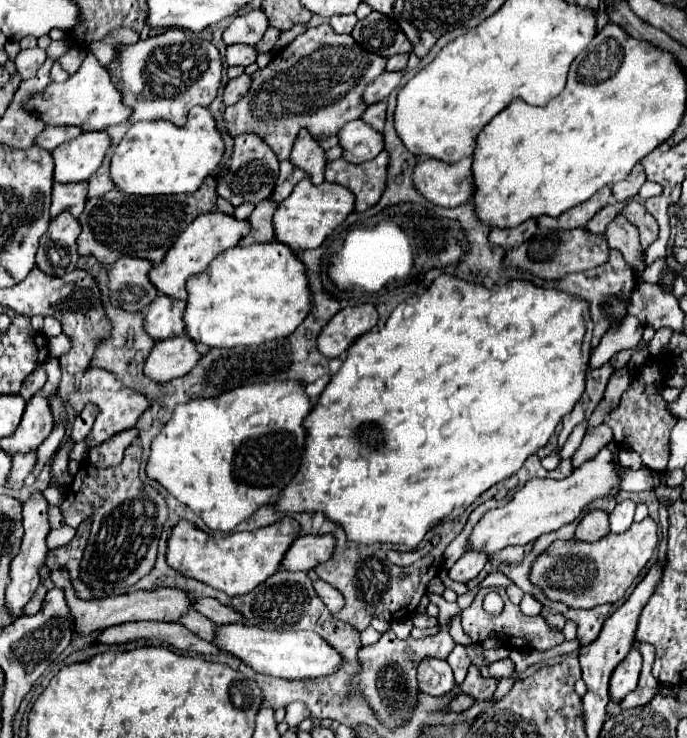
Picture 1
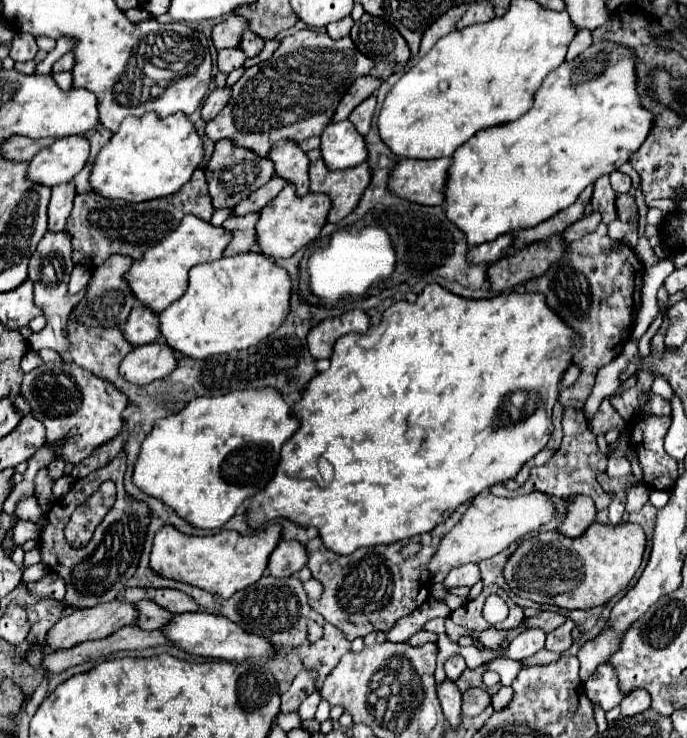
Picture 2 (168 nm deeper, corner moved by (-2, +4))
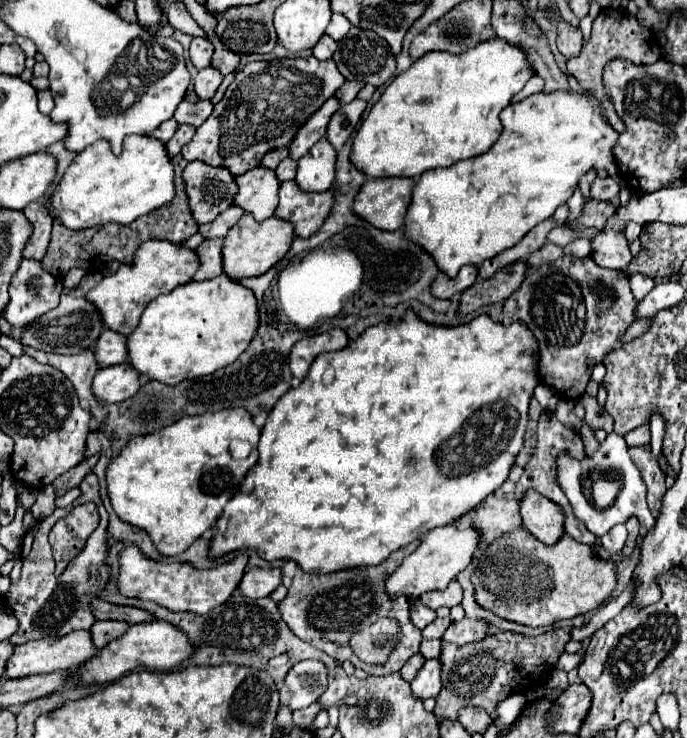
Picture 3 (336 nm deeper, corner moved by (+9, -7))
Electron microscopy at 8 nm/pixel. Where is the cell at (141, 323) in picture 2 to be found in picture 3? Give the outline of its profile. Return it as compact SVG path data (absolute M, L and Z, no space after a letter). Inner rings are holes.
M105 328L95 344L95 356L97 362L105 368L105 366L113 366L113 364L123 364L129 360L129 350L127 350L127 338L119 332L113 332L109 328Z

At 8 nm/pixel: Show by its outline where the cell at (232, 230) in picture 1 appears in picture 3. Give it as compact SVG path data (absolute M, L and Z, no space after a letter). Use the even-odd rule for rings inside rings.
M147 240L135 252L131 266L121 264L115 274L105 276L93 290L87 292L87 296L93 304L97 304L97 310L101 312L103 324L107 328L129 336L137 328L139 316L145 310L145 306L153 298L161 294L169 294L179 284L191 282L199 266L201 262L195 250L185 248L183 244L173 244L169 240Z

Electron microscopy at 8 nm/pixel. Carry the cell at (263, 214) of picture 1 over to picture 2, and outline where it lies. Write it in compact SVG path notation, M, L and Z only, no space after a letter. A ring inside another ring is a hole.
M250 213L244 217L228 217L222 227L226 231L232 233L232 241L228 243L224 255L238 255L238 253L246 253L254 247L256 241L256 233L254 233L254 225L258 221L258 213Z

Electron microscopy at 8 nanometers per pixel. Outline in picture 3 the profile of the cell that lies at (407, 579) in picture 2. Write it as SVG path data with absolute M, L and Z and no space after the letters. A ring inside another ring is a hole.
M415 540L413 544L407 544L393 552L387 560L383 560L377 566L363 566L363 568L347 568L333 574L309 574L301 568L293 576L293 584L289 588L287 598L279 604L281 616L287 622L287 626L309 644L325 650L329 656L333 656L337 662L351 660L355 666L363 668L367 674L389 674L395 670L401 670L409 656L419 652L421 644L421 630L413 626L409 618L409 598L397 596L391 598L387 594L385 582L387 578L399 568L399 564L413 552L421 540ZM377 618L393 618L399 624L397 634L397 646L391 650L387 662L383 664L366 664L357 658L357 654L351 650L349 640L355 632L371 626Z

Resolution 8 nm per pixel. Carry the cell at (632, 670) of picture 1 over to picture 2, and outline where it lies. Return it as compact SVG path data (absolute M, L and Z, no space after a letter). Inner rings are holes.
M600 665L596 673L584 683L584 693L590 699L592 707L602 707L604 711L610 711L612 707L620 705L622 693L618 689L618 677L616 671L610 669L610 665Z

